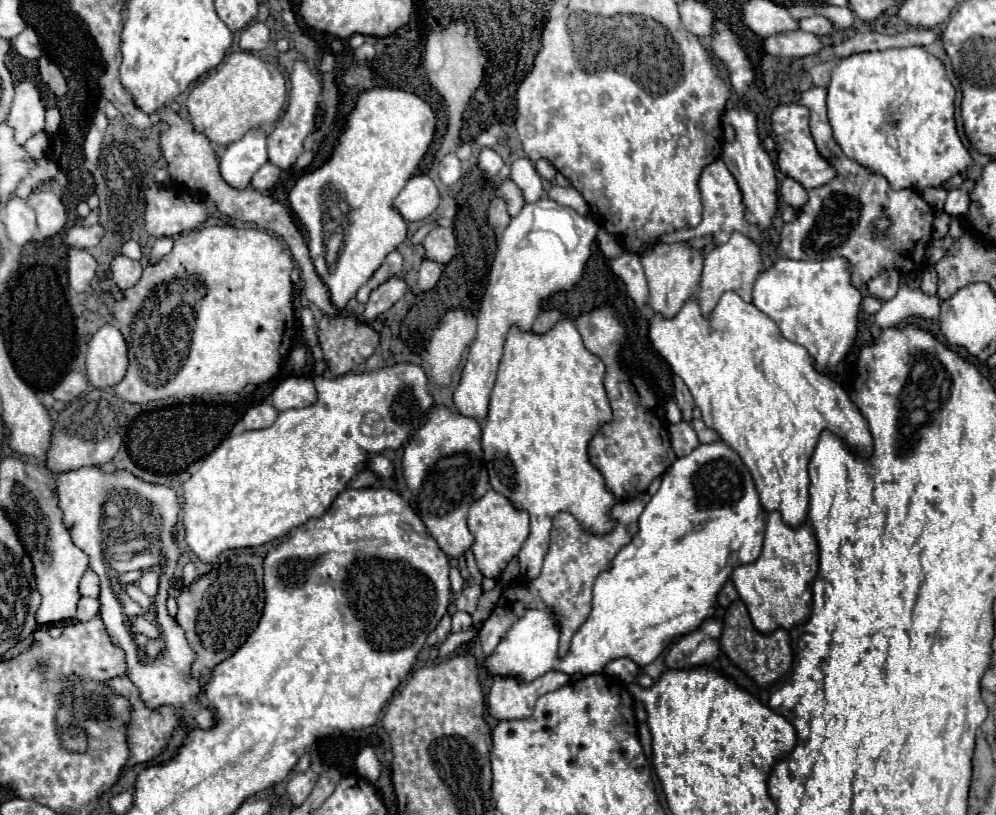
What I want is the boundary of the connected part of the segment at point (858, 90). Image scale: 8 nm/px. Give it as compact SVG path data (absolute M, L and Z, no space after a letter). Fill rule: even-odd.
M912 46L888 48L882 52L858 52L840 58L832 70L826 104L834 140L850 160L862 164L872 174L884 176L894 190L918 190L928 186L942 186L974 164L974 158L962 144L956 130L954 98L956 88L948 80L944 62L922 46Z

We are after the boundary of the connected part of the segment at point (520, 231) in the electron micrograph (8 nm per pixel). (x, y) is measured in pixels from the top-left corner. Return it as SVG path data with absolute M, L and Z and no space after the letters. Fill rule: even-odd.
M540 198L528 206L524 204L520 214L510 220L498 242L488 286L480 302L478 334L468 350L462 378L454 390L454 404L462 416L480 422L486 420L490 392L494 388L510 326L516 324L522 330L530 330L540 312L540 302L558 290L570 290L582 278L584 264L592 254L596 232L598 224L592 218L560 206L550 198Z

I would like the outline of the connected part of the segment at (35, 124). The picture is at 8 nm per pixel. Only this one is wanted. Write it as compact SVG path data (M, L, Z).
M26 78L16 86L8 124L16 128L16 140L20 144L24 144L32 134L44 130L44 106L34 80Z

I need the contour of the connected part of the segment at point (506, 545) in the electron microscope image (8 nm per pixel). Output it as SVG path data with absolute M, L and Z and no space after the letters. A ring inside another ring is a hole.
M492 488L470 506L468 528L474 534L472 552L476 556L476 564L478 564L480 572L488 578L500 576L500 572L504 570L508 560L520 552L520 548L526 542L526 536L530 532L528 512L516 508L506 496L502 496L500 492L492 490Z

